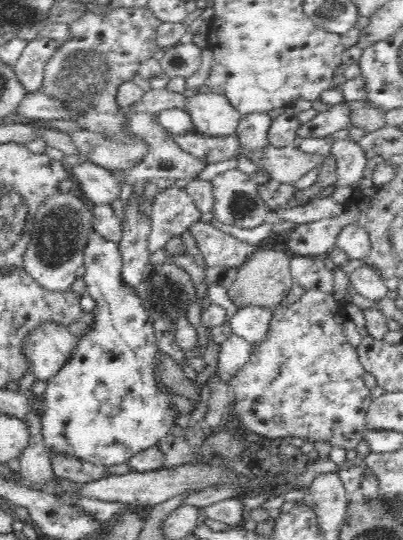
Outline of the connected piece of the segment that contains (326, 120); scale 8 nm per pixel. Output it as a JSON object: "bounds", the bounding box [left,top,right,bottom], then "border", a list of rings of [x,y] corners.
{"bounds":[296,100,352,137],"border":[[[343,100],[340,104],[330,105],[326,111],[317,113],[306,125],[302,124],[296,134],[300,137],[325,137],[346,128],[352,128],[352,109],[348,101]]]}

